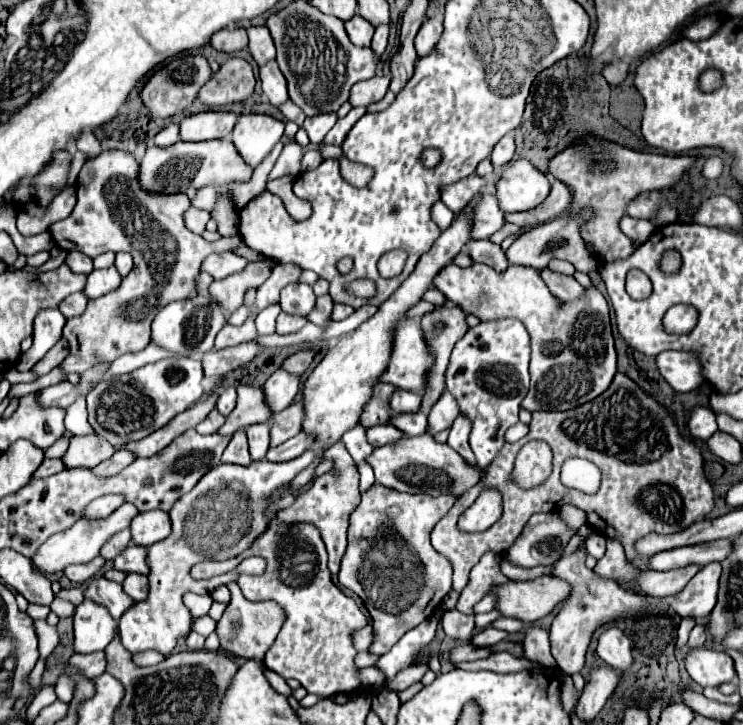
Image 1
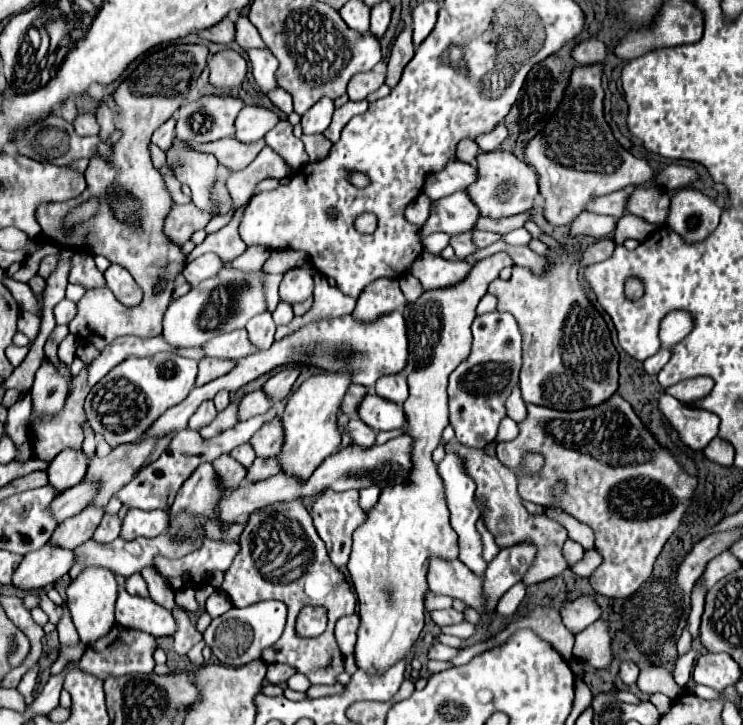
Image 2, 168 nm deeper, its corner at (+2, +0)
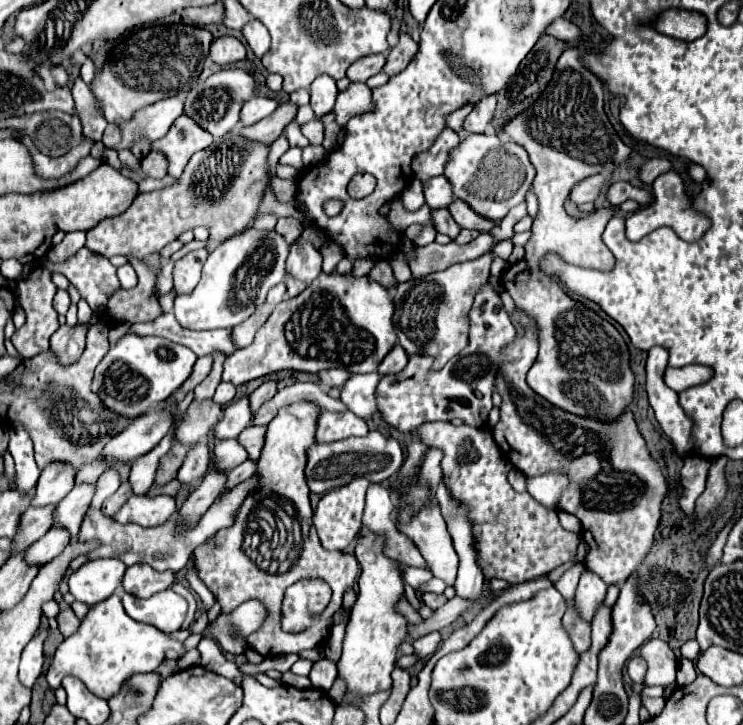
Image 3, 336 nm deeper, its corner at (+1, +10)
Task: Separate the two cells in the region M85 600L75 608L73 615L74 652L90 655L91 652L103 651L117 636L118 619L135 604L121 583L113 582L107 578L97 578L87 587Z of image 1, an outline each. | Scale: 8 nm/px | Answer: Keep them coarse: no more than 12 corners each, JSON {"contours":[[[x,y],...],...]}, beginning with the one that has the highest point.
{"contours":[[[103,577],[84,597],[106,607],[116,621],[135,604],[121,583]],[[90,599],[73,615],[74,652],[103,651],[118,621]]]}

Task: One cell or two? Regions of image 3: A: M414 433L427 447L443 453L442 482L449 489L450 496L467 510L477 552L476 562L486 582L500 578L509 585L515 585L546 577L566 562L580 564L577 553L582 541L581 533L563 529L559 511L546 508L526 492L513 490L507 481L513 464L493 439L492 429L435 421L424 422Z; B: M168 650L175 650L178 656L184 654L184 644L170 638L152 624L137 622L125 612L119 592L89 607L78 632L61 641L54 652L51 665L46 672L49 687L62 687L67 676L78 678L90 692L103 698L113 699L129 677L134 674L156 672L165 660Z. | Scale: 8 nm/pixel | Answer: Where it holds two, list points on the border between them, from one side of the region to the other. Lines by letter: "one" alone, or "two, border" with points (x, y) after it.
A: one
B: one

